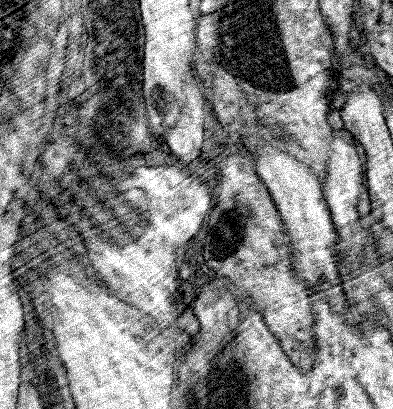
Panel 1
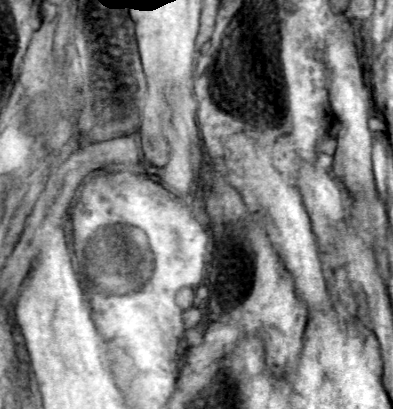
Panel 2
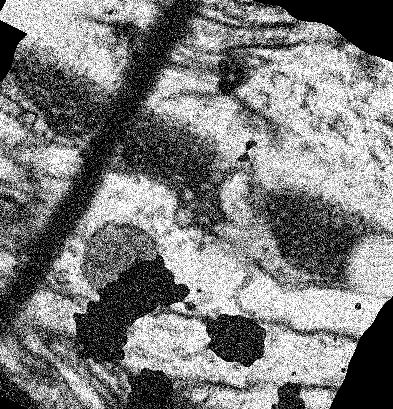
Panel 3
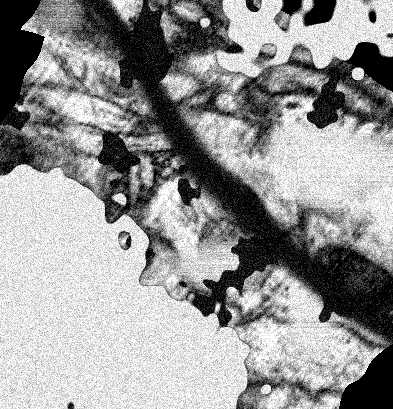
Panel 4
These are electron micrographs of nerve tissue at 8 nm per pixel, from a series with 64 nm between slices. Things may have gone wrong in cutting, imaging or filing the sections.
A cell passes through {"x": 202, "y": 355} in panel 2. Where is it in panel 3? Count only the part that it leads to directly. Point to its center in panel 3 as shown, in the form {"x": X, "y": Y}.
{"x": 234, "y": 193}

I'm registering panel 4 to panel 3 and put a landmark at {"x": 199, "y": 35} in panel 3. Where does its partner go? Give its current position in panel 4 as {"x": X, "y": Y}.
{"x": 271, "y": 82}

